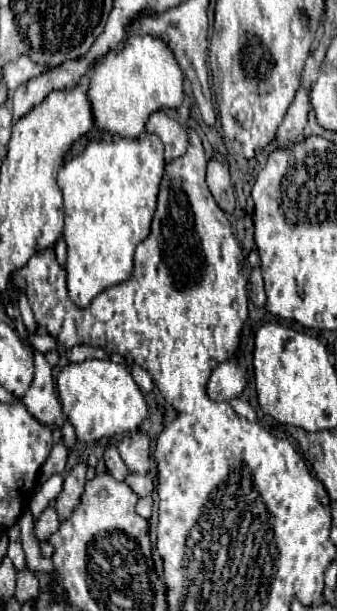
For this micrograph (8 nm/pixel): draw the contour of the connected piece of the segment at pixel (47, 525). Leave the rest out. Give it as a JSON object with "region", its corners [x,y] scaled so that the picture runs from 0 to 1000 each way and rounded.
{"region":[[[139,830],[139,833],[122,840],[122,846],[110,849],[110,856],[104,856],[104,882],[110,882],[116,889],[128,889],[128,885],[139,885],[169,866],[175,866],[175,846],[169,846],[169,840],[163,840],[157,830]]]}

